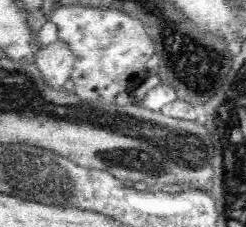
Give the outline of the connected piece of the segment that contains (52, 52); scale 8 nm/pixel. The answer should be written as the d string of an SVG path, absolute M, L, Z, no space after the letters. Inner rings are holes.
M58 40L43 46L39 52L36 65L49 89L61 91L69 80L73 57L68 46Z

